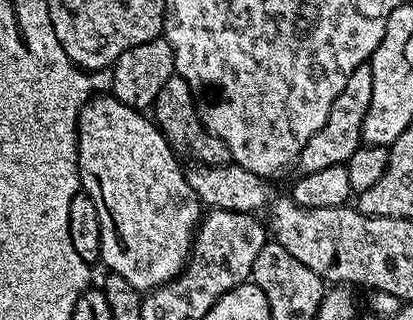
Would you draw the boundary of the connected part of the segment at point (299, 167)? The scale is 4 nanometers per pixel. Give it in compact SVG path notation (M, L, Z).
M370 62L359 63L346 77L342 89L330 97L328 108L324 111L322 121L310 134L300 142L292 155L283 160L270 176L270 183L277 192L291 192L293 185L306 173L314 173L314 169L326 169L326 165L339 167L348 162L350 153L358 146L360 138L360 122L362 113L366 113L366 101L370 101Z

